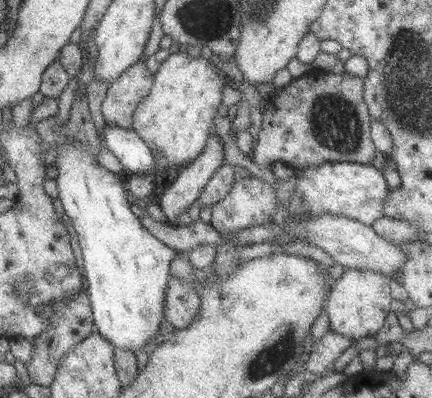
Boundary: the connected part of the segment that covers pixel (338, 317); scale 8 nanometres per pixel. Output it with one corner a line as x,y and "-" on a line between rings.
345,268
342,276
332,283
326,303
330,329
349,337
352,341
376,335
386,323
386,316
390,313
390,303
392,303
390,281
392,278
398,280
398,275
387,276
372,270

